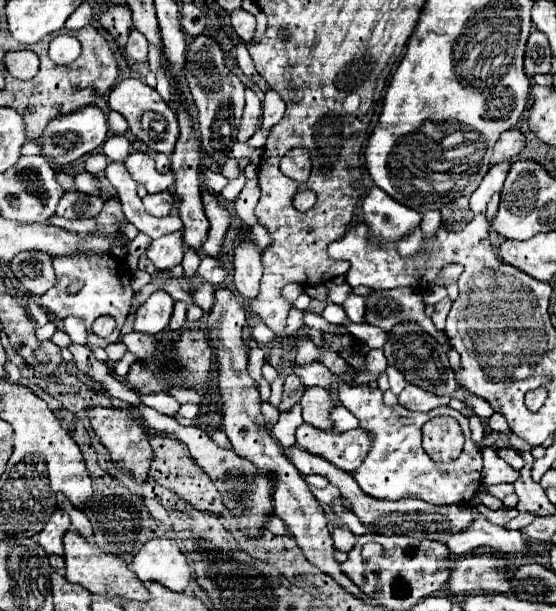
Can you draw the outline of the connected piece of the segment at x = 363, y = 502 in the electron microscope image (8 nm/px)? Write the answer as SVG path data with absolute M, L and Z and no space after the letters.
M298 445L284 449L284 455L290 459L290 463L302 473L320 473L324 475L332 485L340 487L342 497L352 505L352 511L358 515L358 519L372 531L372 533L382 533L382 535L408 535L408 537L418 537L418 539L432 539L432 541L446 541L452 531L438 531L436 527L456 527L456 529L468 529L474 521L474 511L470 505L448 505L448 507L436 507L432 503L424 503L422 499L398 499L398 501L388 501L388 499L370 499L370 495L364 495L360 491L358 483L352 479L350 473L340 471L336 465L328 463L326 459L312 455Z

